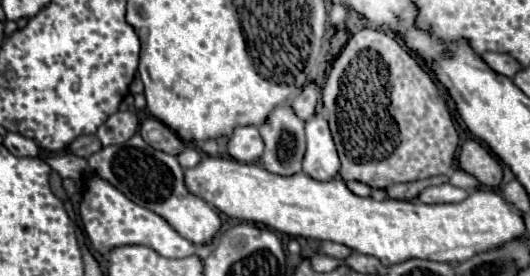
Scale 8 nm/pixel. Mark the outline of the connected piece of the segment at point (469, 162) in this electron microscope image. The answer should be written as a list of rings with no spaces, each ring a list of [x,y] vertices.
[[[467,140],[461,146],[461,156],[459,156],[461,168],[475,176],[481,184],[485,184],[487,188],[497,188],[503,180],[503,168],[501,162],[497,160],[497,156],[483,146],[479,140]]]

